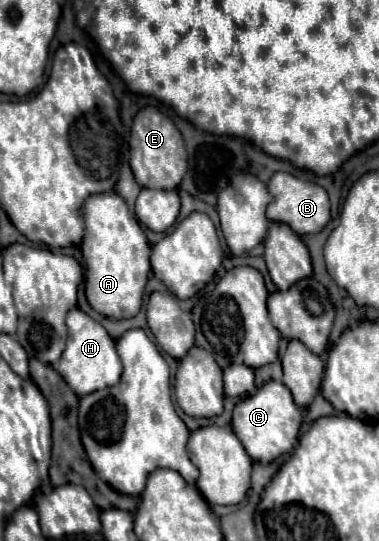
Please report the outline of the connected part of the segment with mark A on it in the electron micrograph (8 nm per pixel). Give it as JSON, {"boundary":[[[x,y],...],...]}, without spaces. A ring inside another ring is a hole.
{"boundary":[[[117,193],[91,195],[83,203],[85,237],[81,251],[85,257],[85,289],[89,305],[111,319],[135,317],[141,309],[143,289],[151,271],[149,253],[151,245],[139,225],[129,213],[127,203]]]}

